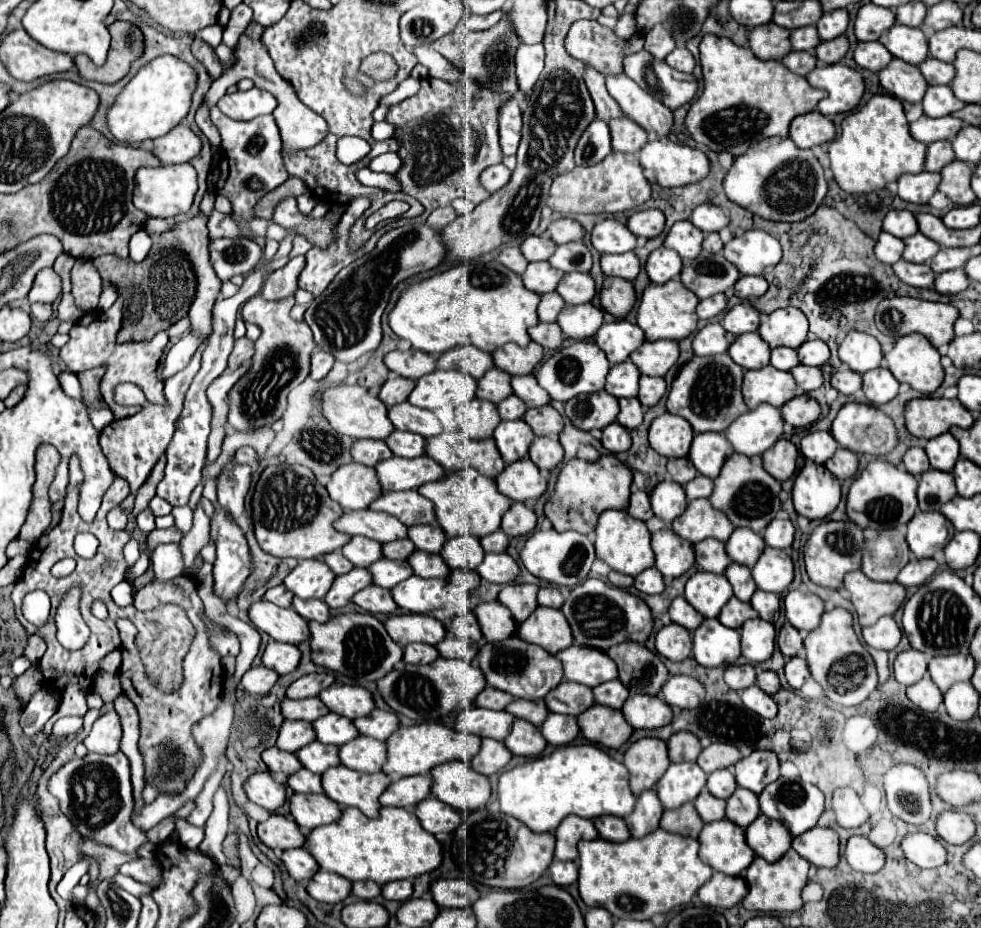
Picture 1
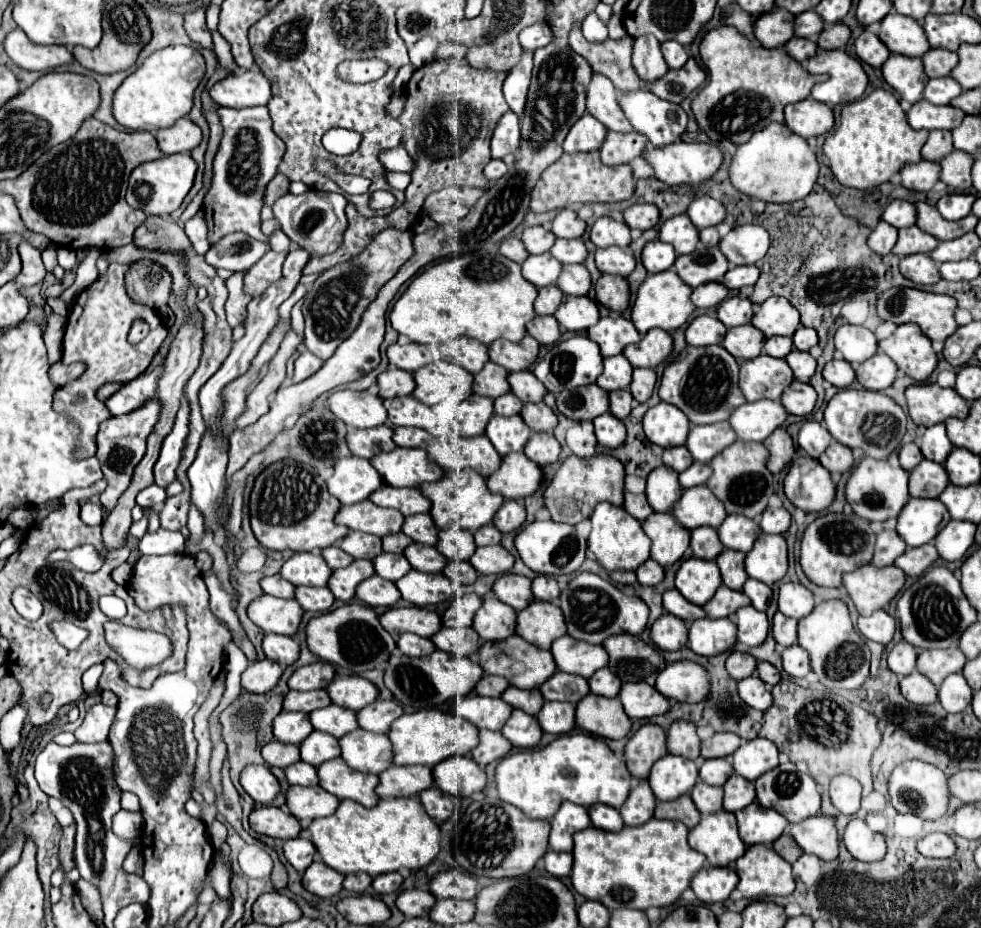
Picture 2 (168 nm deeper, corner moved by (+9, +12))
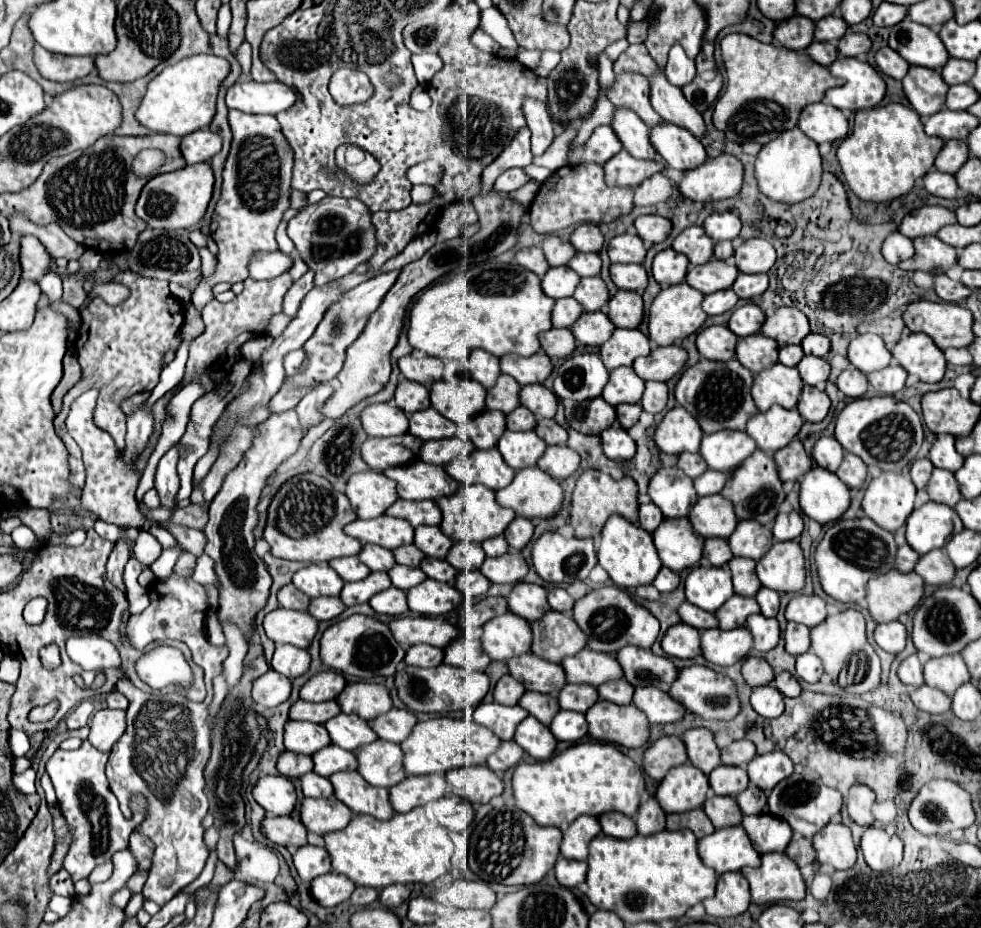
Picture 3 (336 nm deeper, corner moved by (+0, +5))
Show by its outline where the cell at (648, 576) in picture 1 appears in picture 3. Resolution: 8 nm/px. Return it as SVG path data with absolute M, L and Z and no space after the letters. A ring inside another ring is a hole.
M661 567L661 571L657 573L653 585L655 585L655 589L659 589L659 593L671 593L671 591L675 591L677 585L679 585L679 575L673 573L673 571L667 569L667 567Z

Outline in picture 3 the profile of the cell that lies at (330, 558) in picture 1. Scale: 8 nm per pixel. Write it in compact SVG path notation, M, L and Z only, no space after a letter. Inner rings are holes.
M339 557L339 559L333 559L329 565L345 581L361 581L361 579L365 579L371 573L369 567L363 565L357 557Z

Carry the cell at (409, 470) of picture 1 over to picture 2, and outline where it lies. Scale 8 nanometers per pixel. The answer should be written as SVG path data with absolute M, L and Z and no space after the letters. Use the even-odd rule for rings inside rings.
M396 448L378 454L372 458L372 466L394 488L418 488L424 482L436 482L444 476L444 470L428 458L424 448Z

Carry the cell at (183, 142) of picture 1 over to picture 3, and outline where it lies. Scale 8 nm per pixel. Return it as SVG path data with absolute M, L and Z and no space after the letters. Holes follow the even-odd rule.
M197 129L181 139L181 153L189 165L209 161L221 151L221 137L209 129Z

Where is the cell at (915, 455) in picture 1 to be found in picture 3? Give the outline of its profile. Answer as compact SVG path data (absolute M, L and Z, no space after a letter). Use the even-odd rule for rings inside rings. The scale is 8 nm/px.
M915 459L911 465L911 479L917 489L923 489L931 477L933 463L929 459Z

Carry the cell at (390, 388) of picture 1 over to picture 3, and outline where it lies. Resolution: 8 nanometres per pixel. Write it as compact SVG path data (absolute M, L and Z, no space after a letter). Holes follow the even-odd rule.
M409 379L399 381L393 401L407 415L411 415L415 411L421 411L421 409L427 409L431 405L429 403L429 389L425 385L421 385L421 383L413 383Z

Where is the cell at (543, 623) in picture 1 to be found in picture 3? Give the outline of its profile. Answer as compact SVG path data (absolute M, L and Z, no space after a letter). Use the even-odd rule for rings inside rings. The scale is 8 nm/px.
M547 611L539 621L533 621L531 627L531 651L537 657L553 663L561 663L563 657L575 655L587 645L587 637L573 621L573 617L559 611Z

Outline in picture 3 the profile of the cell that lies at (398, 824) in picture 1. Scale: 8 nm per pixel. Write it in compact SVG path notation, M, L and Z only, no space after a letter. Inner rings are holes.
M415 807L409 813L395 813L389 821L379 821L369 815L353 815L351 823L345 829L327 833L323 839L331 855L333 871L347 875L355 885L375 889L383 889L393 883L431 883L449 871L449 861L453 855L453 841L449 839L447 829L429 821L423 807Z

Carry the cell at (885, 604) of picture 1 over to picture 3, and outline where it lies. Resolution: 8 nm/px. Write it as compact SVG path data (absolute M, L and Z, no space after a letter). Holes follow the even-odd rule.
M889 573L867 585L867 605L875 623L889 623L909 613L923 597L923 579L917 573Z

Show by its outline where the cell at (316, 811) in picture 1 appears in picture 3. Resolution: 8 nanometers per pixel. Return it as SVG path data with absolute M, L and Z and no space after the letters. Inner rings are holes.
M335 797L303 799L301 803L301 821L311 833L317 835L345 829L351 821L351 815L353 815L351 809L337 801Z

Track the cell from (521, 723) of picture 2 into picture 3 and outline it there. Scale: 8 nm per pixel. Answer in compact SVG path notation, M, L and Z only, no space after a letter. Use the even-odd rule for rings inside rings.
M531 715L525 717L525 721L521 721L521 725L517 725L513 739L533 759L549 759L555 751L555 745L557 745L557 739L549 731L549 727L541 725Z

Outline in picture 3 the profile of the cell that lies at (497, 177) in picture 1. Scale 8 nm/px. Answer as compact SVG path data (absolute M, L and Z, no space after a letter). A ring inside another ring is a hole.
M515 167L515 169L509 169L509 171L501 173L501 175L497 177L497 181L495 181L493 187L495 187L497 191L505 191L505 193L509 193L509 191L519 189L519 187L525 185L527 181L529 181L529 177L523 173L523 169Z

